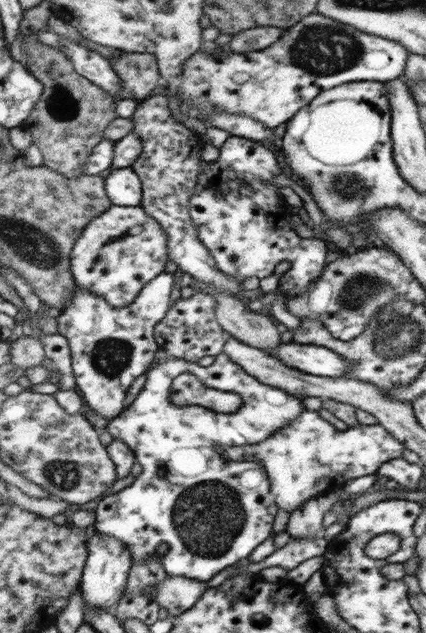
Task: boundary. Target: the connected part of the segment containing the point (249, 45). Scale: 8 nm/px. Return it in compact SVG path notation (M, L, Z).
M257 27L242 30L234 34L228 42L230 51L235 53L250 52L251 50L262 50L273 45L283 33L279 27Z

